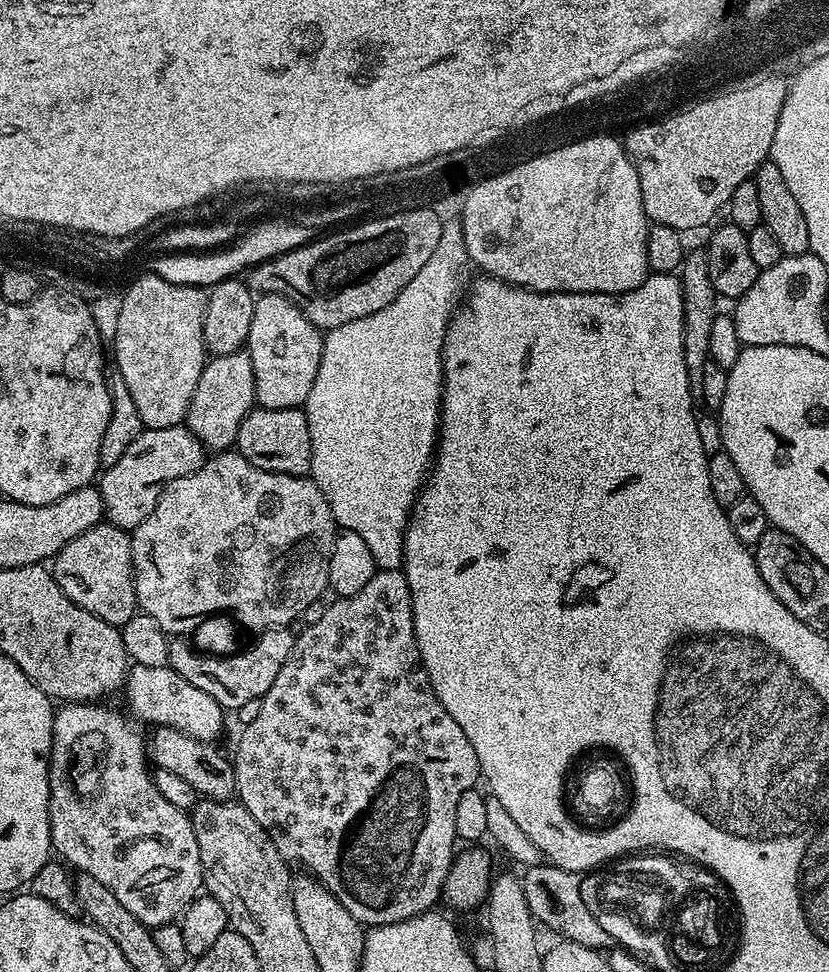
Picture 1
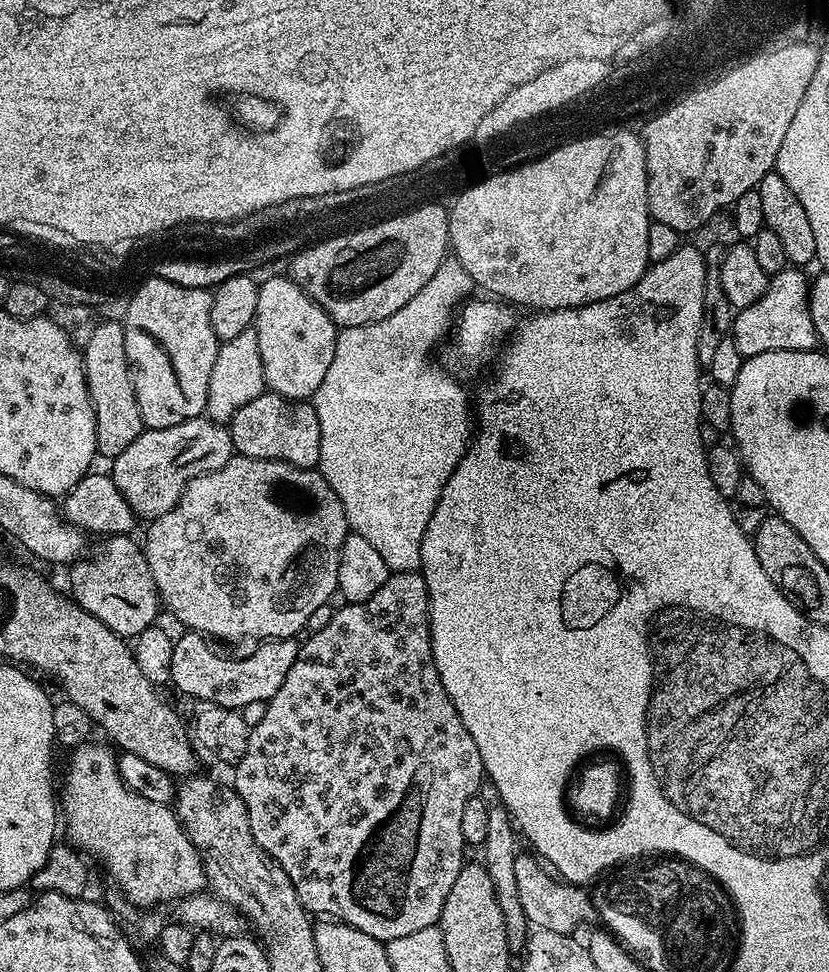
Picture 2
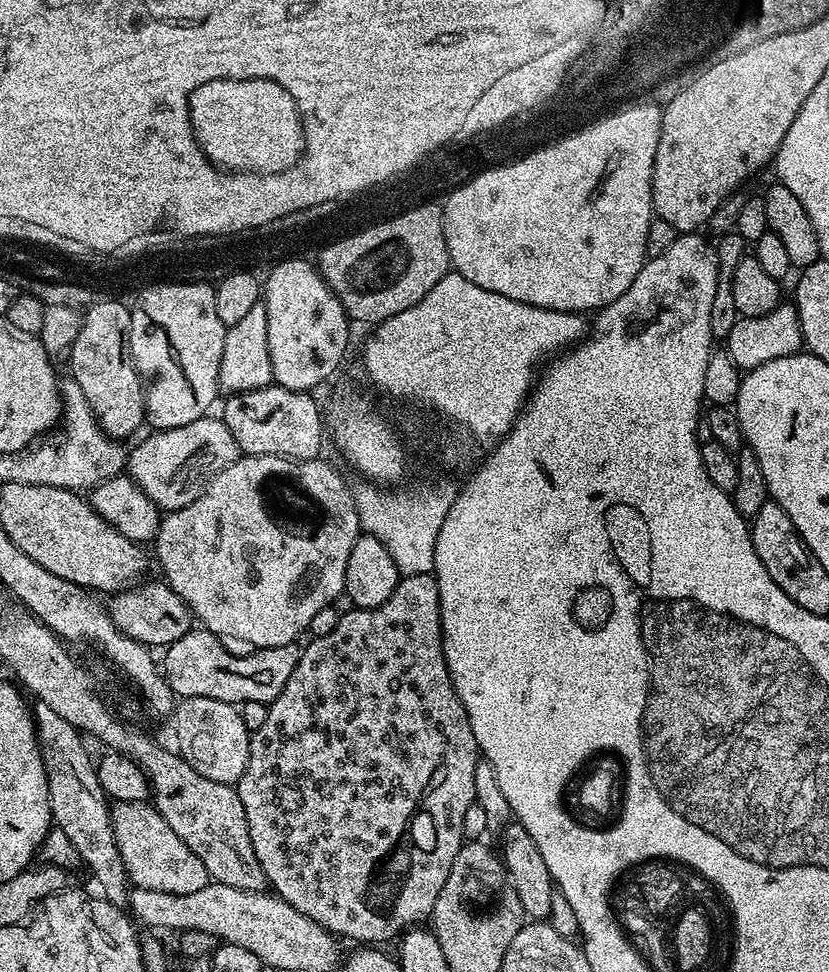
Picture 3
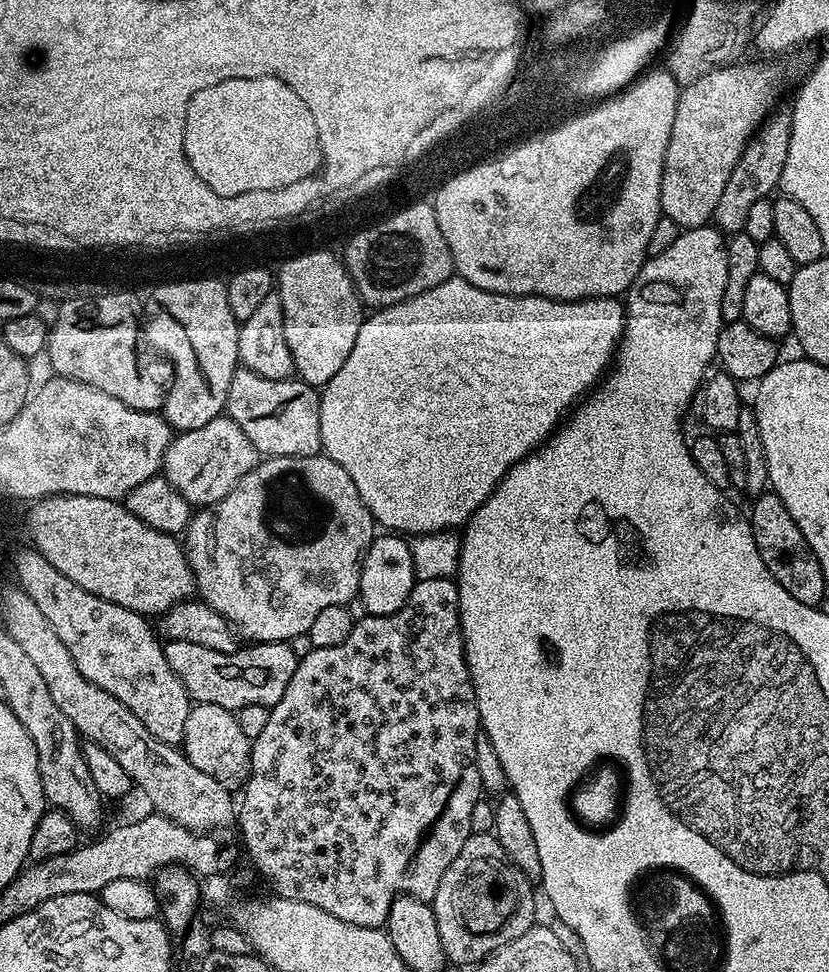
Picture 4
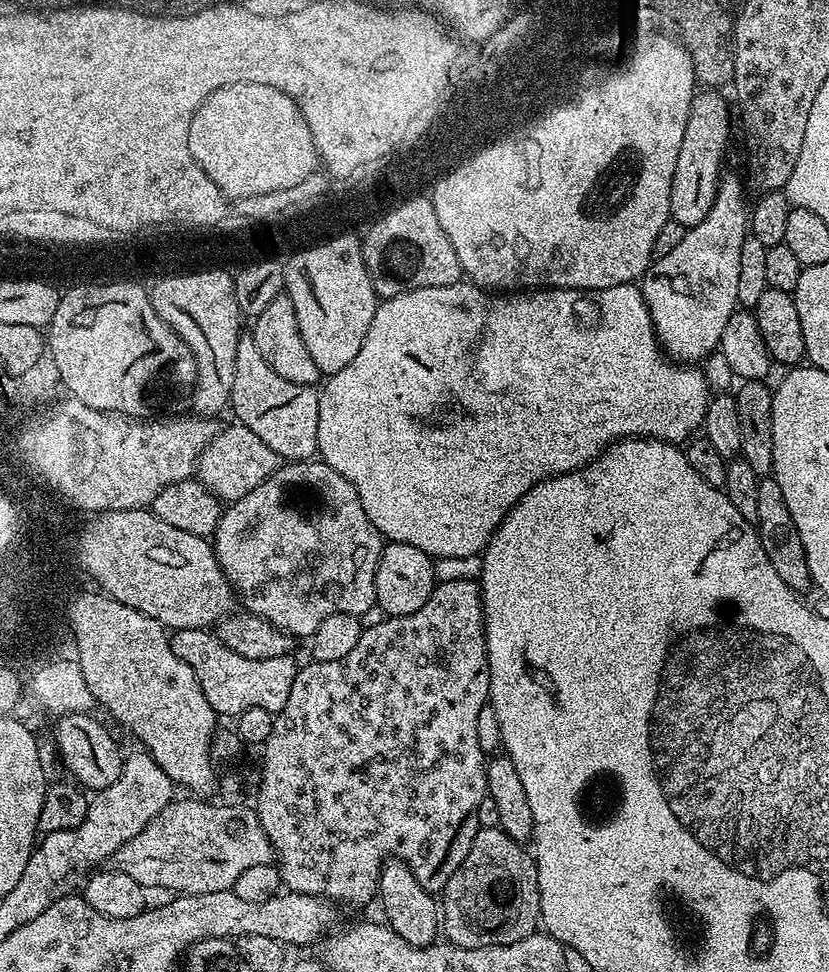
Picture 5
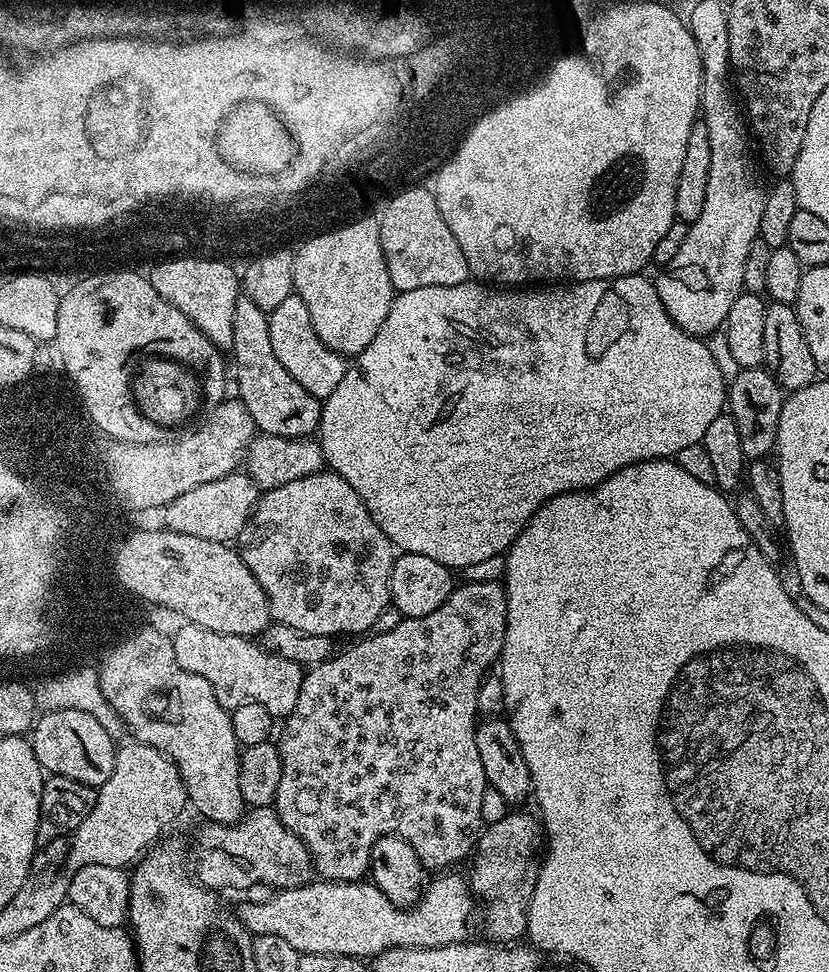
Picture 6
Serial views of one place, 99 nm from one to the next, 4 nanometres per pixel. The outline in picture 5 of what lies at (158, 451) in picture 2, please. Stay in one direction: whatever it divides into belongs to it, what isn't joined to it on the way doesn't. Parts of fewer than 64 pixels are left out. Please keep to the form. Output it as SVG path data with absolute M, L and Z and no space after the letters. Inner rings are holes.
M232 422L229 428L221 427L218 435L204 447L196 465L195 475L204 487L220 497L221 501L231 502L250 494L254 486L262 486L270 474L279 470L282 461L254 430L250 430L245 424Z

